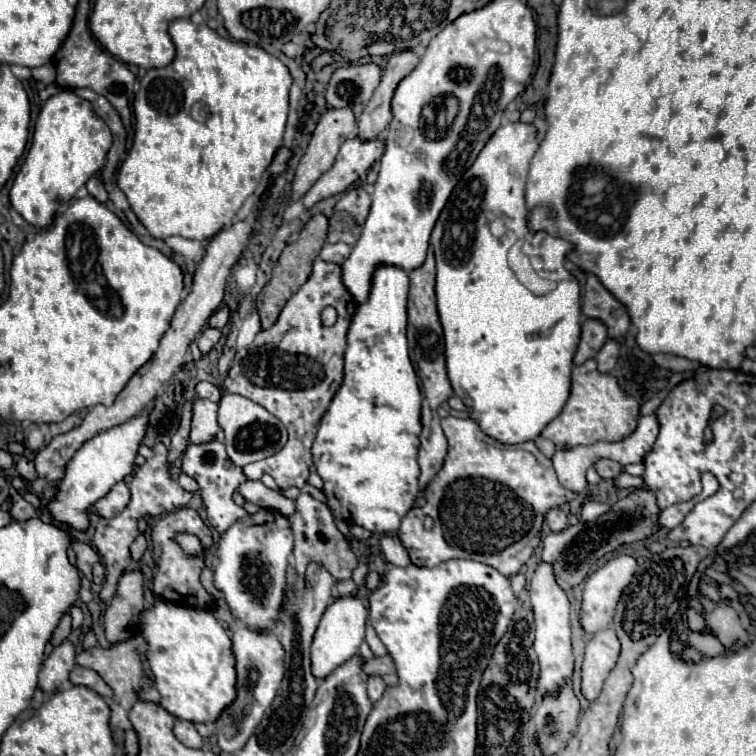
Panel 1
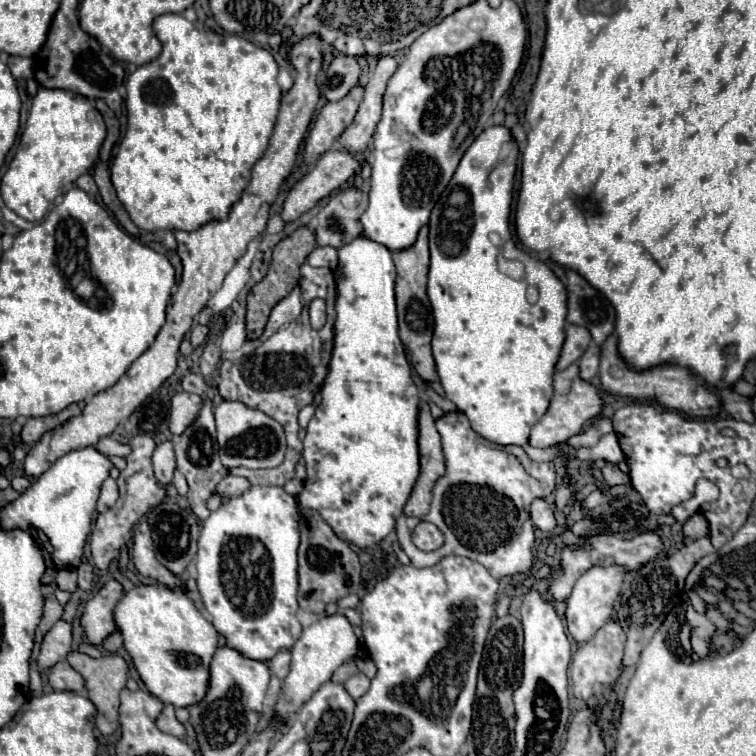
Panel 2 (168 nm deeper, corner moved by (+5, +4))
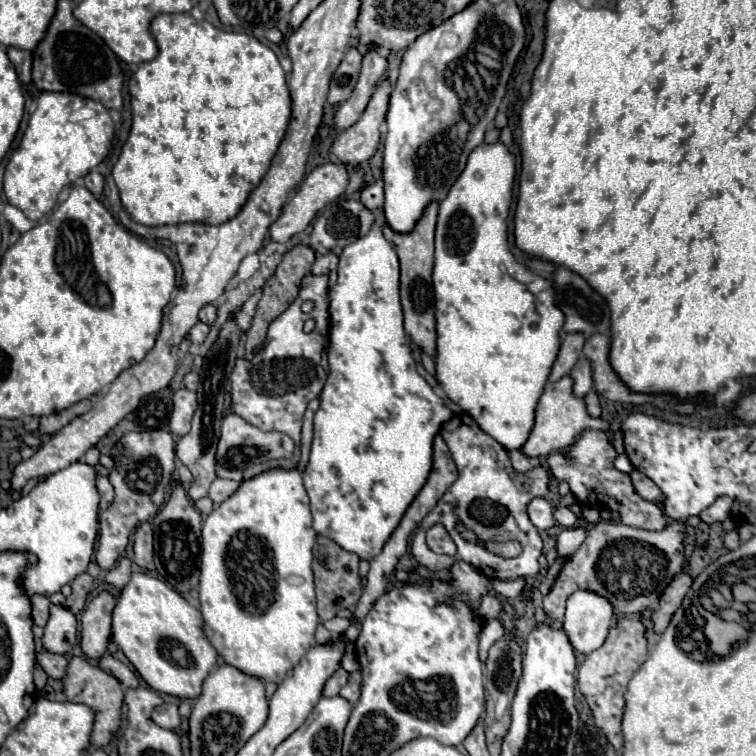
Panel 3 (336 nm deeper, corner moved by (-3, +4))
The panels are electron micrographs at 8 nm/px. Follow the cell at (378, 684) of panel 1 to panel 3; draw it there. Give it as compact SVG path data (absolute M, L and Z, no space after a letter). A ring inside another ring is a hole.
M356 670L350 674L348 684L340 690L340 696L344 696L346 700L350 700L352 704L356 704L360 700L360 688L362 688L362 674Z

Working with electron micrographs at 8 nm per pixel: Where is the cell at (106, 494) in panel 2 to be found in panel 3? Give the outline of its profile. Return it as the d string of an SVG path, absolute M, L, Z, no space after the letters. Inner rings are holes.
M98 476L96 486L98 486L98 492L102 496L100 510L106 510L112 504L112 500L114 500L114 488L112 488L112 484L110 484L110 480L106 476Z

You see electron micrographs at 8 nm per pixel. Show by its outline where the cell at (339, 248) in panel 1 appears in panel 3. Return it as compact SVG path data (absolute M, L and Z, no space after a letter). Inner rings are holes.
M328 252L324 256L318 256L314 266L312 266L312 274L330 274L338 268L338 256L334 252Z

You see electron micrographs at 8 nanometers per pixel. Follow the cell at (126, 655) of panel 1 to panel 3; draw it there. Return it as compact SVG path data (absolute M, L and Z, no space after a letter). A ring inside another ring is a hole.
M74 656L70 660L68 674L64 678L64 692L70 702L88 704L96 712L96 722L94 722L90 742L94 746L106 746L120 728L120 710L122 710L122 700L124 700L122 684L116 680L116 676L104 672L102 668L98 668L96 664L92 664L90 660L86 660L82 656Z

